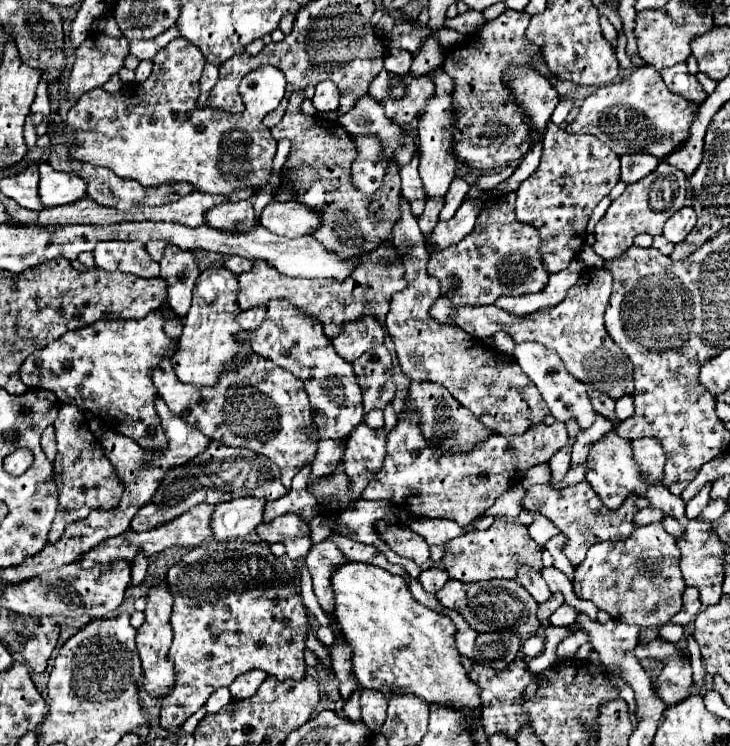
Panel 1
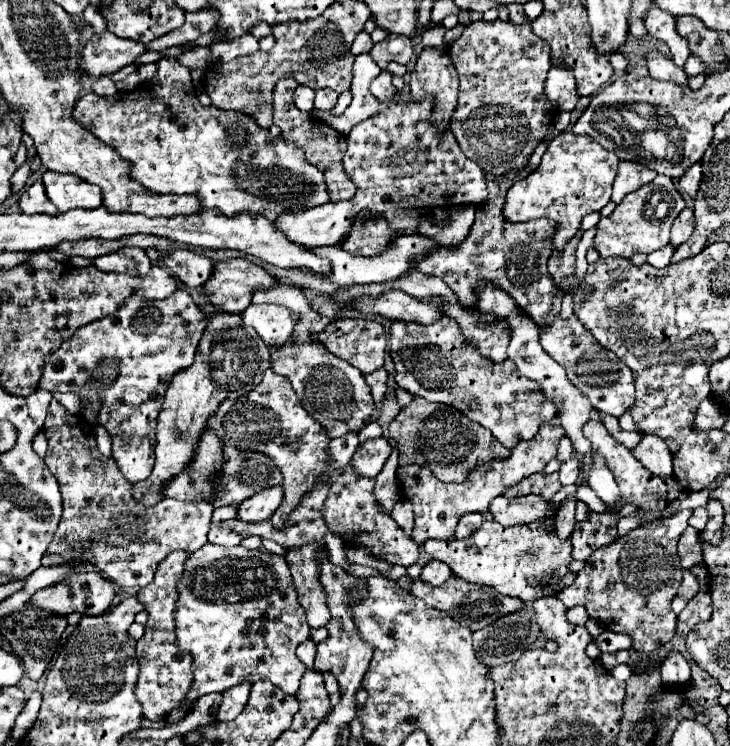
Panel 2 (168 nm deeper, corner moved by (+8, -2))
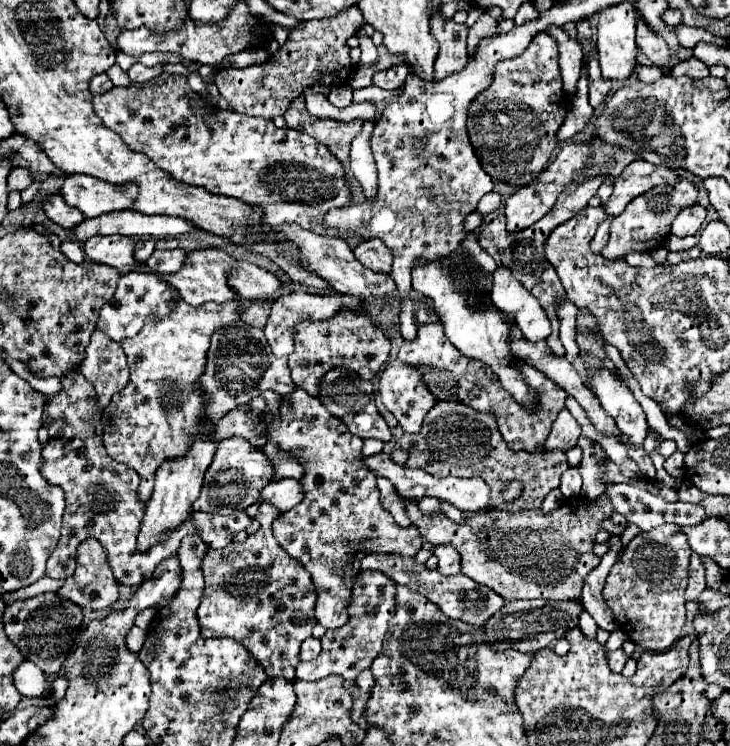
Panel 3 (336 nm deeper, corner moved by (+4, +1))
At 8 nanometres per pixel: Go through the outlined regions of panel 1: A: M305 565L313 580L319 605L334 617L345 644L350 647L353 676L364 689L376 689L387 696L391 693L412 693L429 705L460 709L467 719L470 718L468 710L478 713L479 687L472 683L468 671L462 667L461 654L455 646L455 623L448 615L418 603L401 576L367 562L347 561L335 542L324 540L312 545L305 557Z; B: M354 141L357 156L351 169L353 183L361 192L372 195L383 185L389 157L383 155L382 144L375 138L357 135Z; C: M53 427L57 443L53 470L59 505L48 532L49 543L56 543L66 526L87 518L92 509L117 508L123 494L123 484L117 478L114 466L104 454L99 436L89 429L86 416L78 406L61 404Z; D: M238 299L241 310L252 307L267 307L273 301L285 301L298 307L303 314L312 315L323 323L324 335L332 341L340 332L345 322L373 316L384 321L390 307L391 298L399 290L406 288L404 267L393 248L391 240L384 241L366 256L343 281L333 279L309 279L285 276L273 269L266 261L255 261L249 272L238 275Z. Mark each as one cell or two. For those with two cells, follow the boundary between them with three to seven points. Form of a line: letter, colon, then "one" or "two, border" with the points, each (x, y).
A: two, border (347, 561), (337, 565), (331, 571), (328, 579), (334, 601), (332, 615)
B: one
C: one
D: one

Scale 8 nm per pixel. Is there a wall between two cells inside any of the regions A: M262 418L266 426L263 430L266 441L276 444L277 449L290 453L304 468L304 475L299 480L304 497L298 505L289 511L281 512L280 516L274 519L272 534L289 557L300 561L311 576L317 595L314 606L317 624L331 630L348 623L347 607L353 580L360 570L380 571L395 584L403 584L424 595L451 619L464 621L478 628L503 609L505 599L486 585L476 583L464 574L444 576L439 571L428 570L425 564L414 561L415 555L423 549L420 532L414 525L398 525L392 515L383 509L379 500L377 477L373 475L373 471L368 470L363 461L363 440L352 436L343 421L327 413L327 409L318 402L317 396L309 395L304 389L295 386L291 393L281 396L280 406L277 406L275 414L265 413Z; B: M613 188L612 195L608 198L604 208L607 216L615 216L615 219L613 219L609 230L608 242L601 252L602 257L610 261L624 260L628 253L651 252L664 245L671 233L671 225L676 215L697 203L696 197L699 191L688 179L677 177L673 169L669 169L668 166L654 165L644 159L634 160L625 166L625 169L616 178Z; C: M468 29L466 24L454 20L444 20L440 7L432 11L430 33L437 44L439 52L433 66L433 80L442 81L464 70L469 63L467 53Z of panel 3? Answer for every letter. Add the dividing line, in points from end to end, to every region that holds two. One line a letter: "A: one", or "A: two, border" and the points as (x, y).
A: two, border (413, 558), (392, 553), (369, 553), (359, 562), (358, 565), (361, 569)
B: two, border (677, 177), (671, 183), (657, 185), (642, 192), (615, 216)
C: one

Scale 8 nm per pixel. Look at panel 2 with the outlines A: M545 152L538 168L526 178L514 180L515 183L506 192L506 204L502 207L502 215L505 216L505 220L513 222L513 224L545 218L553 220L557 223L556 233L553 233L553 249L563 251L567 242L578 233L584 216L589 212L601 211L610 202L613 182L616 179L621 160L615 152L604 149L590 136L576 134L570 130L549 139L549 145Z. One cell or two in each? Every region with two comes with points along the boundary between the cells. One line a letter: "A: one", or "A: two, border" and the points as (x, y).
A: one

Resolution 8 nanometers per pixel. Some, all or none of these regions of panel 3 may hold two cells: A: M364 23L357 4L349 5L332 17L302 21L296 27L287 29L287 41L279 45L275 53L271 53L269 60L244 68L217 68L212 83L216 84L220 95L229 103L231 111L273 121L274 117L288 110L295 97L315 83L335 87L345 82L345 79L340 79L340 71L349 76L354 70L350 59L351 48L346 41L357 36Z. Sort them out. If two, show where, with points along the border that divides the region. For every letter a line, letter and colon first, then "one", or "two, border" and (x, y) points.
A: one

